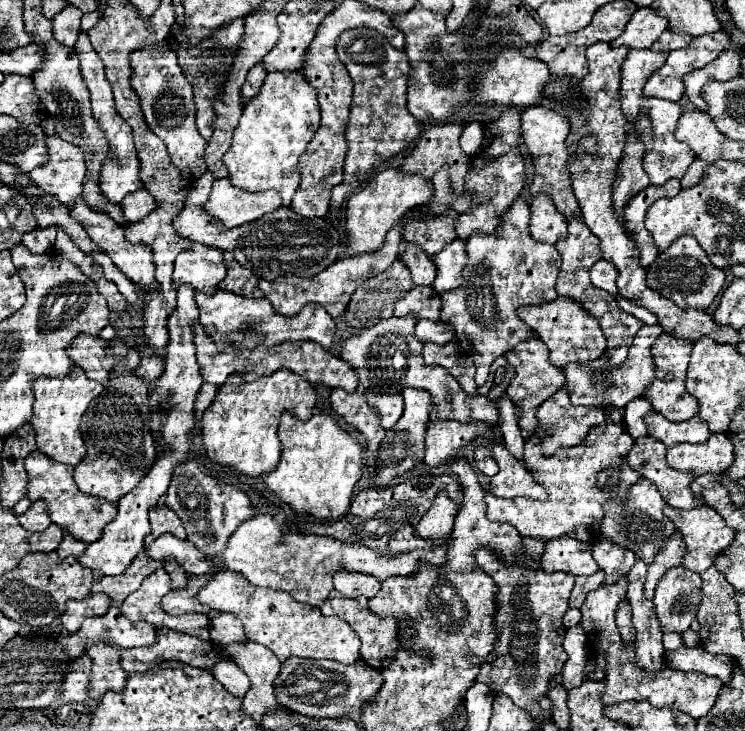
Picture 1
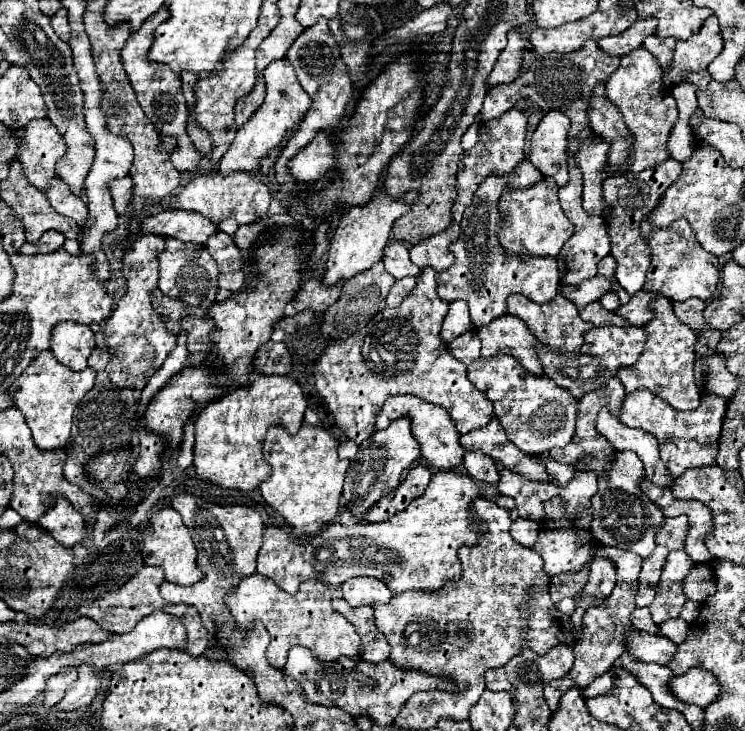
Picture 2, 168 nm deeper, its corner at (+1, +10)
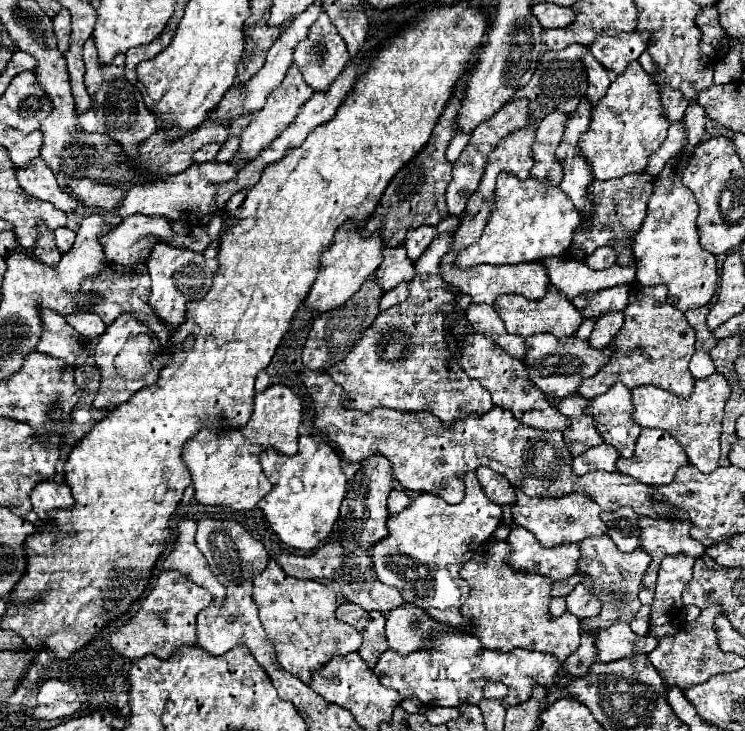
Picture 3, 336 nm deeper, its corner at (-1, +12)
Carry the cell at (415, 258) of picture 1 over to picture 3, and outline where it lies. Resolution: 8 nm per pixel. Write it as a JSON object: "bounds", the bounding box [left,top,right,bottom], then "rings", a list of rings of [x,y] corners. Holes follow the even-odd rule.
{"bounds":[377,246,415,290],"rings":[[[405,246],[385,248],[383,262],[379,268],[377,268],[377,280],[381,282],[381,286],[385,290],[395,288],[399,282],[409,282],[415,276],[415,266],[405,254]],[[379,268],[381,268],[381,272],[379,272]]]}

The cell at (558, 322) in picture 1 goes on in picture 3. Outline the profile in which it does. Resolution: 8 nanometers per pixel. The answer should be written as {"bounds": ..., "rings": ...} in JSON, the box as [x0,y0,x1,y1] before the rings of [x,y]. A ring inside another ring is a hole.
{"bounds":[493,286,581,338],"rings":[[[553,286],[549,288],[547,296],[541,298],[541,300],[527,300],[523,296],[517,296],[517,294],[503,294],[503,296],[497,298],[493,308],[503,318],[507,332],[509,334],[519,334],[523,338],[543,334],[543,332],[553,334],[555,338],[575,336],[575,332],[581,326],[581,312],[569,300],[565,300],[565,296],[561,296]]]}

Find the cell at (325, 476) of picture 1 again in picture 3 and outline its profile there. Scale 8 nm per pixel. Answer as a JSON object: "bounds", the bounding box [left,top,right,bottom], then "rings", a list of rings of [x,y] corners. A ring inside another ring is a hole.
{"bounds":[259,436,347,550],"rings":[[[299,436],[297,454],[287,456],[275,448],[267,448],[261,452],[261,468],[273,484],[273,490],[259,502],[271,528],[289,548],[315,550],[331,534],[345,496],[347,478],[341,470],[339,454],[323,440]]]}

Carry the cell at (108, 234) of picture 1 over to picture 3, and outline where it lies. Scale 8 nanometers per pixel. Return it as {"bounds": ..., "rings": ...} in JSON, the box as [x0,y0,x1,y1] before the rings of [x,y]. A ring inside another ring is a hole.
{"bounds":[17,158,79,214],"rings":[[[41,158],[33,160],[33,164],[29,168],[19,170],[17,180],[19,180],[21,188],[27,194],[31,194],[33,198],[51,202],[57,210],[63,210],[67,214],[75,214],[79,202],[57,184],[51,168]]]}

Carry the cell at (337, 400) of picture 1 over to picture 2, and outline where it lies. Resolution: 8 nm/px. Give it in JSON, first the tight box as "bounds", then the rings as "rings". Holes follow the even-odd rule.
{"bounds":[313,268,493,444],"rings":[[[423,268],[421,274],[417,276],[415,288],[411,290],[411,294],[407,294],[407,298],[399,308],[385,308],[383,312],[375,314],[363,330],[359,330],[357,334],[351,334],[345,342],[329,344],[323,350],[313,370],[315,388],[325,398],[329,410],[335,414],[337,426],[347,434],[347,438],[355,440],[357,444],[369,438],[373,434],[373,424],[379,408],[387,398],[397,394],[413,394],[429,404],[443,406],[459,434],[467,434],[475,428],[483,428],[489,422],[493,414],[491,400],[485,398],[481,390],[475,390],[475,386],[467,378],[465,364],[459,362],[439,338],[439,330],[447,310],[449,310],[449,302],[443,302],[437,296],[435,270]]]}

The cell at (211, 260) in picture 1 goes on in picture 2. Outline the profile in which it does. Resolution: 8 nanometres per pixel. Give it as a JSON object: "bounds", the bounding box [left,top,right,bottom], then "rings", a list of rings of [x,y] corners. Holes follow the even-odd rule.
{"bounds":[159,238,217,308],"rings":[[[167,238],[163,254],[159,254],[159,290],[165,296],[183,300],[189,308],[209,306],[215,302],[217,296],[217,274],[217,262],[207,254],[203,246],[193,246],[175,238]]]}

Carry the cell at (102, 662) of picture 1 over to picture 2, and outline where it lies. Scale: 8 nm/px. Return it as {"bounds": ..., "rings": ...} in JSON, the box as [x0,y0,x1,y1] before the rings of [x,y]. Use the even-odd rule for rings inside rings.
{"bounds":[55,666,109,712],"rings":[[[79,666],[77,672],[79,672],[79,678],[69,686],[69,690],[65,692],[65,698],[55,706],[61,712],[79,710],[79,708],[91,704],[95,694],[99,690],[103,690],[109,682],[109,672],[95,674],[95,670],[89,670],[89,666]]]}

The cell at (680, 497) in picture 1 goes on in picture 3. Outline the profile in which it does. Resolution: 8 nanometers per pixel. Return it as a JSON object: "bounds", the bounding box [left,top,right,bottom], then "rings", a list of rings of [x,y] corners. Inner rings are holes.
{"bounds":[587,382,643,456],"rings":[[[615,382],[605,394],[593,398],[587,412],[593,414],[597,432],[607,444],[615,446],[621,456],[633,456],[637,436],[643,428],[631,418],[631,392],[625,388],[625,384]]]}

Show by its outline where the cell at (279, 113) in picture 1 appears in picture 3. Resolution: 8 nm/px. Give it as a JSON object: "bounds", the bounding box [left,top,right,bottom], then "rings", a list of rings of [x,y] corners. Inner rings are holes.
{"bounds":[237,64,313,162],"rings":[[[293,64],[287,74],[285,74],[285,80],[281,82],[281,86],[277,86],[271,96],[267,98],[265,106],[257,112],[253,112],[253,120],[249,122],[249,126],[243,130],[241,134],[241,144],[239,144],[239,152],[237,152],[237,160],[241,162],[251,162],[255,160],[263,148],[267,148],[297,116],[299,112],[299,106],[309,100],[309,96],[313,94],[313,88],[309,88],[309,84],[305,84],[299,68]]]}

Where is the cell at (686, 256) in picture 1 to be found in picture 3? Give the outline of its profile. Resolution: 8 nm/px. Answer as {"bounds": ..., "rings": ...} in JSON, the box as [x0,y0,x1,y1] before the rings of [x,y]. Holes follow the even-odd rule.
{"bounds":[633,104,717,312],"rings":[[[689,104],[685,112],[685,128],[689,128],[689,144],[681,156],[675,156],[665,164],[665,168],[657,176],[657,188],[649,198],[647,218],[641,230],[633,240],[633,254],[637,260],[637,282],[643,286],[667,286],[669,288],[669,304],[679,308],[681,312],[693,306],[705,306],[717,288],[717,260],[711,252],[699,246],[697,236],[697,202],[693,194],[681,184],[681,172],[685,170],[687,158],[693,152],[695,144],[703,138],[705,128],[705,110],[699,104]]]}

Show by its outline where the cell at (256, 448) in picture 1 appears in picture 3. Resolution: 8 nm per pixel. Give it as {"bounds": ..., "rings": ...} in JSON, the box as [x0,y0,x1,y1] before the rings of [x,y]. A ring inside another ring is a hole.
{"bounds":[183,384,303,510],"rings":[[[273,384],[265,388],[263,392],[255,394],[255,410],[249,418],[249,422],[243,428],[221,428],[221,430],[209,430],[201,428],[191,440],[187,440],[183,448],[183,460],[191,472],[193,486],[195,486],[195,498],[201,504],[213,504],[213,506],[231,506],[233,510],[253,510],[257,502],[271,492],[271,482],[265,478],[265,474],[259,470],[259,454],[263,448],[277,448],[285,454],[297,452],[297,438],[299,438],[299,424],[303,418],[303,404],[301,398],[285,384]]]}

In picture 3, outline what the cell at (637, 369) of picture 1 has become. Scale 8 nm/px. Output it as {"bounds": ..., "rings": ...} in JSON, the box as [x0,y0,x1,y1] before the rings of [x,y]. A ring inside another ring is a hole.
{"bounds":[525,334,615,400],"rings":[[[537,334],[537,336],[529,336],[527,340],[527,356],[525,356],[525,366],[529,372],[529,378],[545,392],[551,394],[559,400],[573,396],[581,382],[589,376],[595,376],[613,356],[615,348],[613,346],[603,346],[603,348],[593,348],[589,344],[589,340],[581,340],[577,336],[565,338],[565,340],[557,340],[555,336],[549,334]]]}

